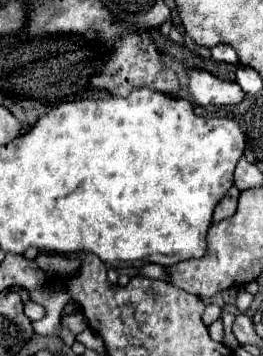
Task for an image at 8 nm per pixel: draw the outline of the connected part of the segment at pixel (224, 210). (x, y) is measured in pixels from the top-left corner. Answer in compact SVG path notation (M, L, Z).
M232 187L226 197L218 203L218 207L214 209L214 223L222 221L222 219L228 219L236 213L236 207L238 207L238 197L240 197L240 191L236 187Z

